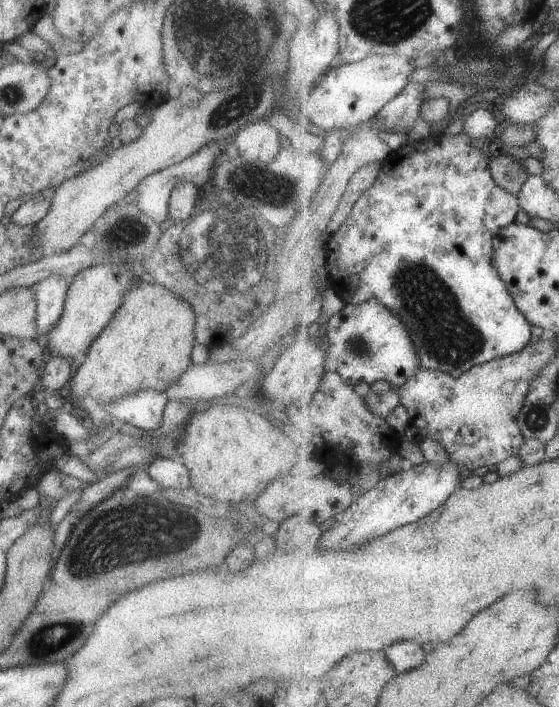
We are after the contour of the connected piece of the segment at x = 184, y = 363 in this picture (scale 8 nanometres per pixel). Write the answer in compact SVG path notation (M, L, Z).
M140 282L136 286L133 286L124 297L124 302L121 307L116 311L114 318L108 323L106 328L98 335L98 338L90 345L89 350L79 360L79 367L72 373L71 388L74 396L78 398L80 403L84 403L90 407L91 411L96 414L93 405L98 403L111 403L119 398L125 397L130 393L137 393L139 390L144 389L154 389L155 391L166 392L167 388L175 383L180 375L192 364L194 364L191 359L191 352L195 345L195 312L190 306L189 302L182 300L179 296L176 296L173 292L170 292L165 286L159 283L150 284L147 282Z

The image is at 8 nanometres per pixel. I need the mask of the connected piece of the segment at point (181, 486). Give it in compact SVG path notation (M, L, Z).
M158 457L146 467L147 473L162 489L184 490L191 486L188 467L177 459Z

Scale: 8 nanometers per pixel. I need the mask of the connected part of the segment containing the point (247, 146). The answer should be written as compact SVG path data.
M267 119L256 120L238 130L231 141L244 160L255 164L272 162L284 144L279 132Z

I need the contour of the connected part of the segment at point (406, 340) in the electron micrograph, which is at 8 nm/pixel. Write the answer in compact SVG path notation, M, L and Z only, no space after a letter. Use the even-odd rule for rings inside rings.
M379 298L345 305L329 322L328 358L336 369L352 385L387 380L401 388L422 370L417 344L409 326Z

